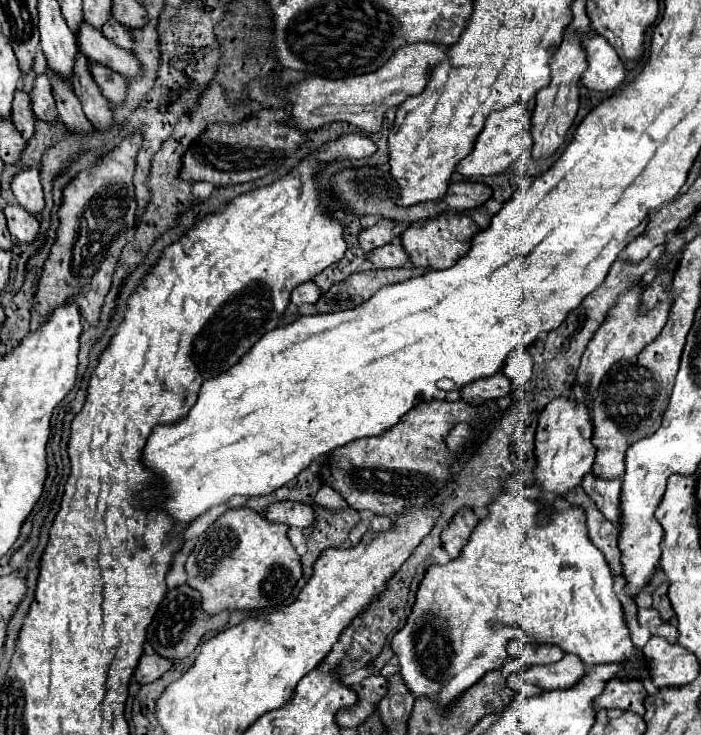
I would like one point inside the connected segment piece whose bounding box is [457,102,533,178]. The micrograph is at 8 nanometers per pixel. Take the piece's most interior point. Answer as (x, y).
(512, 127)

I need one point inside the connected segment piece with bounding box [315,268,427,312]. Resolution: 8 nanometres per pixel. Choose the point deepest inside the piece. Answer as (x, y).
(348, 293)

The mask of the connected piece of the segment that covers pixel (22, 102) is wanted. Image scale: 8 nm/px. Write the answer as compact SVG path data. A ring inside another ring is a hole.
M15 92L13 98L13 116L11 122L15 124L15 128L21 132L21 136L25 140L29 140L33 136L33 126L35 126L35 116L31 112L31 96L27 92Z

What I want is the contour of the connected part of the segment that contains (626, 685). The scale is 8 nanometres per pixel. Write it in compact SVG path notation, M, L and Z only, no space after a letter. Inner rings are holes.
M615 676L613 680L607 682L603 694L595 700L597 708L621 708L621 710L629 710L635 712L639 716L645 714L645 700L647 692L641 680L621 680L619 676Z

